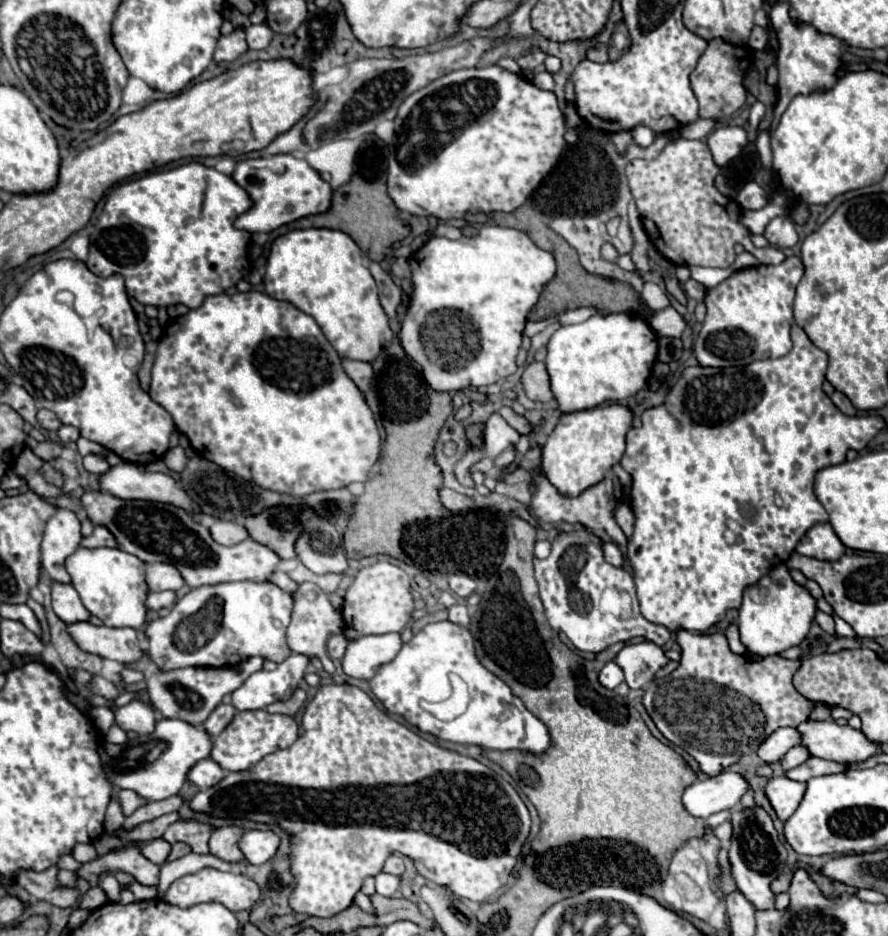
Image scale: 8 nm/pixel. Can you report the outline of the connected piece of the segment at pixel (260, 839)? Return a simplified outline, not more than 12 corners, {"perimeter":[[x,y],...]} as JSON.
{"perimeter":[[249,830],[239,848],[251,864],[275,856],[281,838],[273,830]]}

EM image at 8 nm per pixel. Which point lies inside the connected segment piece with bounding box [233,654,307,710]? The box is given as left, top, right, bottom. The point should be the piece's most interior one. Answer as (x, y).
(262, 688)

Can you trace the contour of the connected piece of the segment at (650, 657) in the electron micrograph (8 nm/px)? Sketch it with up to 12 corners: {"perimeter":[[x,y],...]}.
{"perimeter":[[657,644],[623,646],[615,662],[637,690],[667,664]]}

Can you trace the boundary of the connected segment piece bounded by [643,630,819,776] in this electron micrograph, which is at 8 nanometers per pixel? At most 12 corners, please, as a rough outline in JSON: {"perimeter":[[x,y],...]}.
{"perimeter":[[679,630],[645,690],[659,732],[709,776],[819,702],[801,660],[747,660]]}

